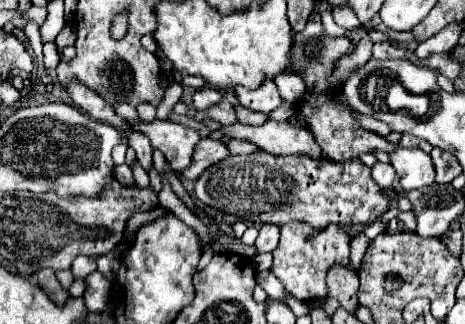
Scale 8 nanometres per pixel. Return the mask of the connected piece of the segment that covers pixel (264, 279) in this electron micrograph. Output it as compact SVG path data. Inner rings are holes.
M270 270L257 271L256 282L266 291L270 299L280 299L286 294L283 284Z

